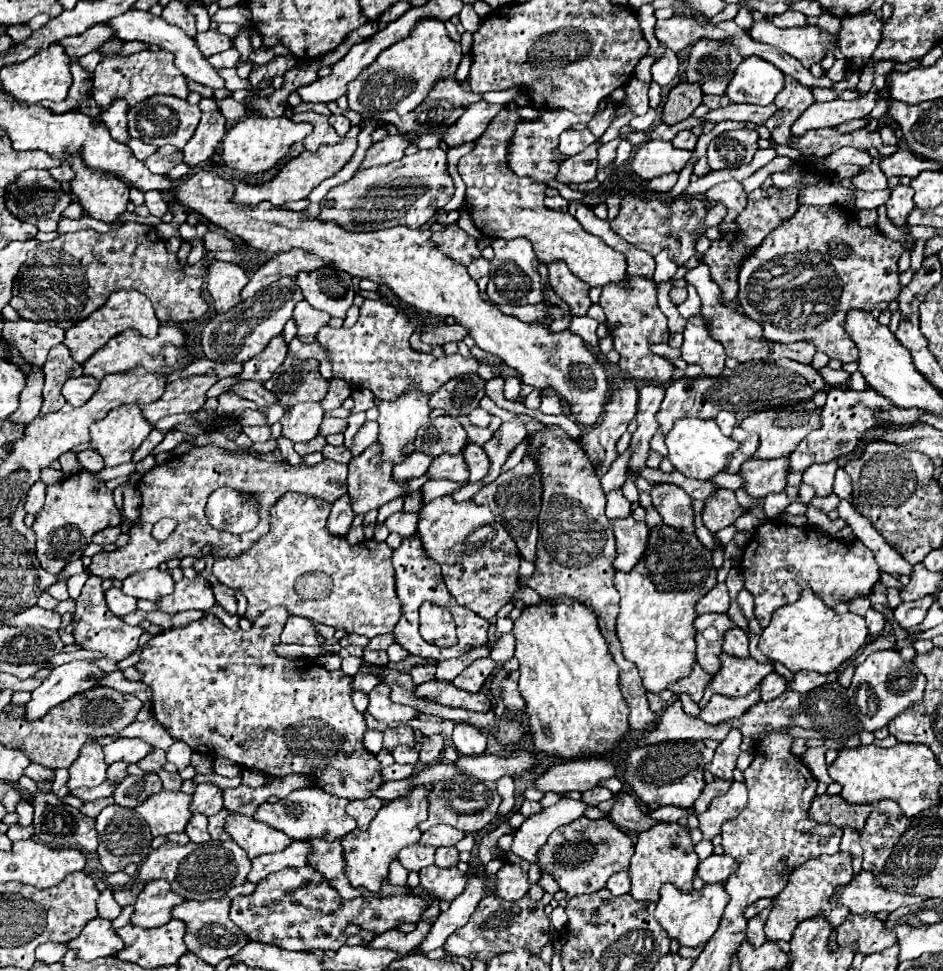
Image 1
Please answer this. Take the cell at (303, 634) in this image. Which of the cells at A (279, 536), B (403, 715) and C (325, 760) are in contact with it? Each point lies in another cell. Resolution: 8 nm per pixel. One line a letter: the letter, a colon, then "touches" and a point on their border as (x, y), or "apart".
A: touches (303, 616)
B: apart
C: touches (283, 629)

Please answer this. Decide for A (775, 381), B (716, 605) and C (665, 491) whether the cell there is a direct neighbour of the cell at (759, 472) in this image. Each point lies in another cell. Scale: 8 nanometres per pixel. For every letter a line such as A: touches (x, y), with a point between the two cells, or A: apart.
A: apart
B: apart
C: apart

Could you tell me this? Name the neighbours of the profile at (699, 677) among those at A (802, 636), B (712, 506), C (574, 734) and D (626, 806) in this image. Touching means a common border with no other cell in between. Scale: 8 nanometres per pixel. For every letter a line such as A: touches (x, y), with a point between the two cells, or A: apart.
A: apart
B: apart
C: apart
D: apart

